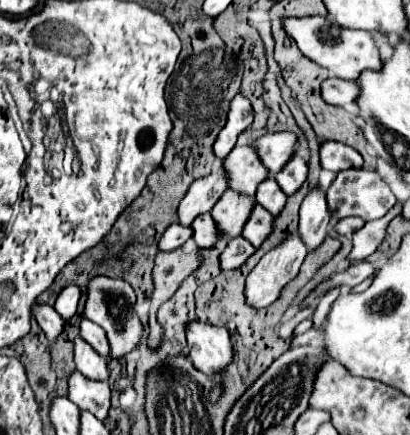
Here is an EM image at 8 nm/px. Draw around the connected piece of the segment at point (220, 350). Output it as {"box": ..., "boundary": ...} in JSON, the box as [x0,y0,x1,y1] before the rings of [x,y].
{"box":[185,319,233,375],"boundary":[[[195,319],[185,327],[187,331],[187,353],[191,363],[205,375],[221,373],[233,357],[229,331]]]}

